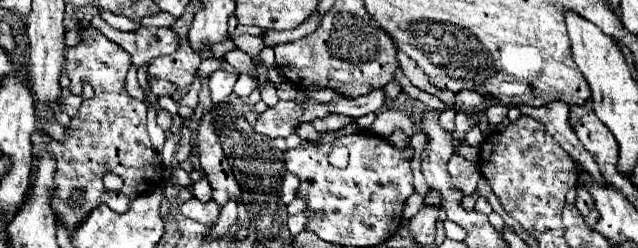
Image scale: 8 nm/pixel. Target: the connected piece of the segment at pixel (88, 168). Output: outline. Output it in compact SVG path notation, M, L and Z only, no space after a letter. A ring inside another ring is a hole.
M84 21L82 43L68 47L66 51L66 75L70 77L70 91L82 93L82 79L88 79L94 87L94 99L82 101L78 117L74 117L64 131L62 141L54 141L42 131L32 133L34 151L42 149L54 153L56 157L56 193L52 197L52 209L56 219L66 223L68 231L74 231L78 223L94 209L94 205L108 203L112 211L124 213L128 205L140 197L152 193L158 183L150 179L162 179L160 155L152 149L146 131L146 105L130 97L124 89L124 77L132 65L132 57L116 47L108 37L100 35L94 27ZM112 171L124 179L120 191L106 191L102 185L102 175Z

